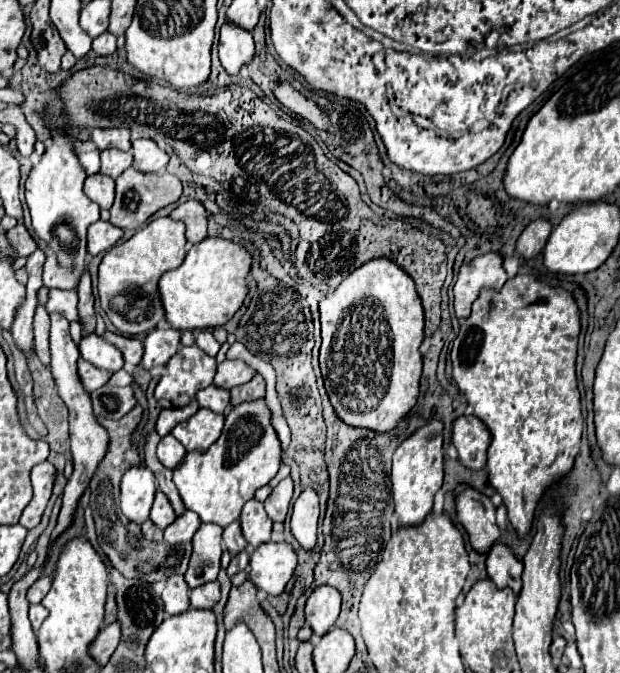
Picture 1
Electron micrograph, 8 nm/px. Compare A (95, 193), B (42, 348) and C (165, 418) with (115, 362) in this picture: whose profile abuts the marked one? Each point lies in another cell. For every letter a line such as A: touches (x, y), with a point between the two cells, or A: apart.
A: apart
B: apart
C: apart

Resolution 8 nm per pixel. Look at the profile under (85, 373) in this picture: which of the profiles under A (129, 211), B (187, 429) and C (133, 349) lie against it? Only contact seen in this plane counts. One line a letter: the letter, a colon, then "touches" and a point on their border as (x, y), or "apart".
A: apart
B: apart
C: apart

